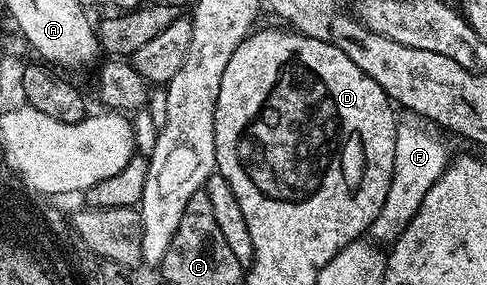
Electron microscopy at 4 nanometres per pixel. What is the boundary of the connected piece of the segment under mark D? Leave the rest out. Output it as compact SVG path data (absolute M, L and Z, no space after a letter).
M282 29L255 32L252 39L240 43L237 57L224 71L222 95L216 99L214 129L226 129L226 125L230 129L246 129L238 149L246 157L246 169L254 173L254 181L270 197L314 201L318 225L326 225L334 241L342 233L342 241L351 245L369 230L376 215L380 215L380 207L384 207L384 195L388 195L392 183L399 118L396 113L394 117L395 106L380 83L364 75L344 51L332 47L332 43L320 43L320 39Z

